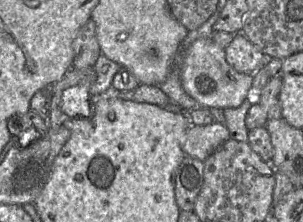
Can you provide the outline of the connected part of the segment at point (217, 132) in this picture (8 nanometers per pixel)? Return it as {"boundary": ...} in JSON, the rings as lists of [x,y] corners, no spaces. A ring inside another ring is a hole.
{"boundary":[[[221,123],[190,125],[185,136],[183,151],[186,155],[204,162],[229,138],[227,127]]]}

